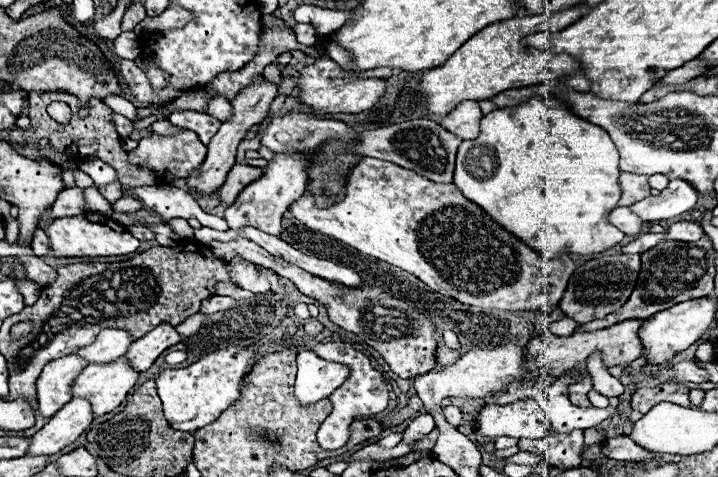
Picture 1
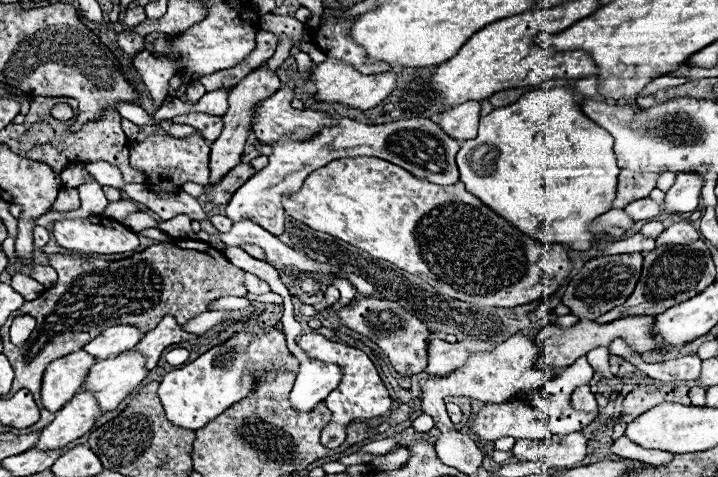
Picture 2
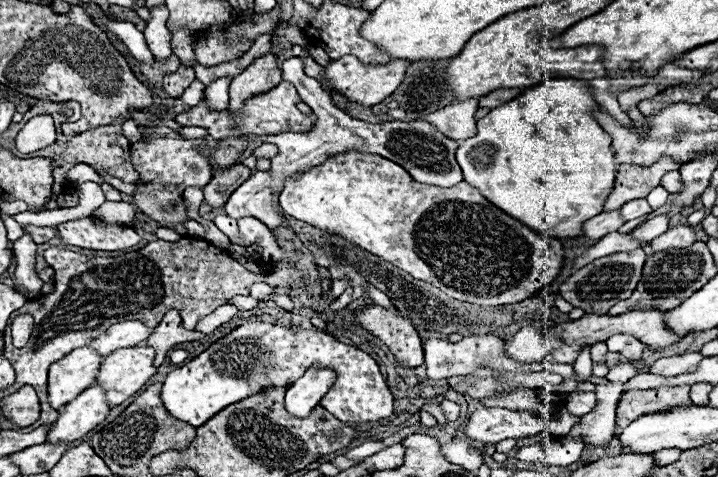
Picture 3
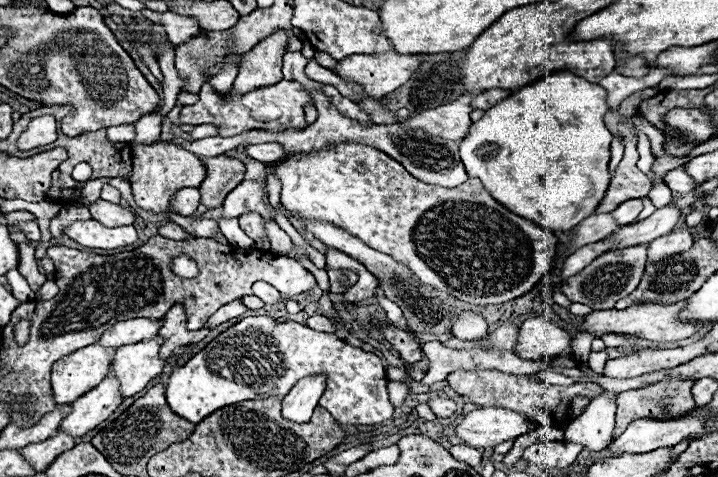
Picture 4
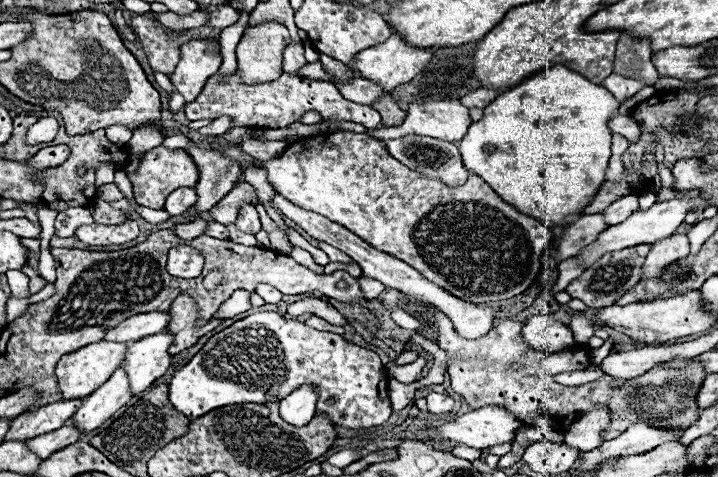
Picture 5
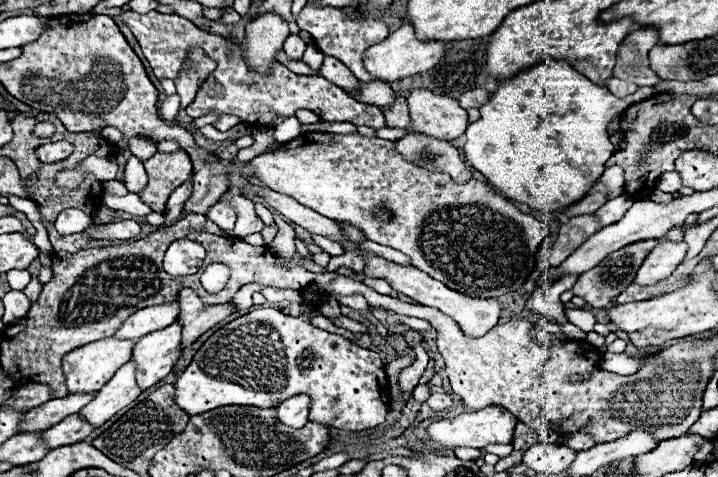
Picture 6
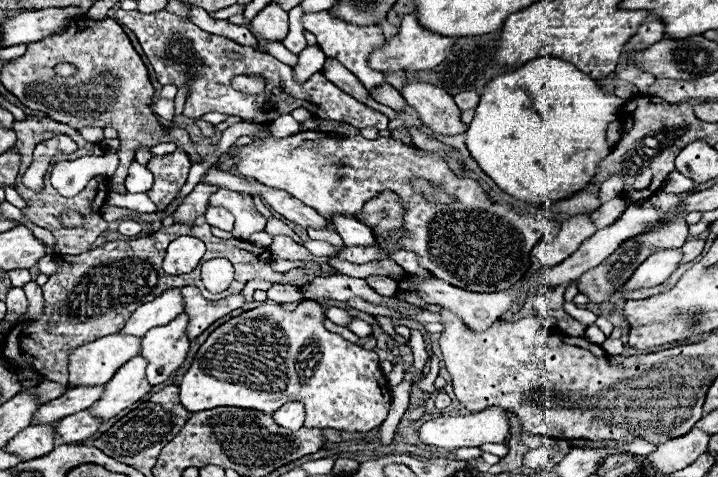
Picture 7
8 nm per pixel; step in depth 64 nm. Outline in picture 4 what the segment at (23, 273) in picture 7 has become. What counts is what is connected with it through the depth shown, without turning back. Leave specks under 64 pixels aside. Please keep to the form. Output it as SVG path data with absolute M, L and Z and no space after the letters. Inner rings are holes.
M16 268L14 270L8 270L6 276L8 276L9 285L12 286L12 294L18 296L20 302L26 302L26 300L32 300L34 298L34 292L30 290L28 282L24 282L24 278L18 274Z

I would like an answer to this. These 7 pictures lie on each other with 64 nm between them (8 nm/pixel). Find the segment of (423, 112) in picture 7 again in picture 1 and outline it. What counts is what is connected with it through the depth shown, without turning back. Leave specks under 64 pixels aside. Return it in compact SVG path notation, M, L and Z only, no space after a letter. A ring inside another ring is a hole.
M464 102L442 118L442 126L448 132L460 136L462 140L474 140L480 136L480 120L482 120L480 104Z

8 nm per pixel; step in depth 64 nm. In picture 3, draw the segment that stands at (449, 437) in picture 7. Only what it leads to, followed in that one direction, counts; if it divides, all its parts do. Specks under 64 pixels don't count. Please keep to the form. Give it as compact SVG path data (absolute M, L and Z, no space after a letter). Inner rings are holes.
M480 408L464 426L466 438L476 444L496 444L504 438L536 438L544 430L546 422L538 414L506 408Z

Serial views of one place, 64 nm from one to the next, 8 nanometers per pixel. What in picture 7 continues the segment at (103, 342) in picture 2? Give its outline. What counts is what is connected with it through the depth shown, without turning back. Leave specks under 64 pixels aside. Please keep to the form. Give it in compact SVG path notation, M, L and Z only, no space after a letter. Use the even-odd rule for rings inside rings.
M172 288L168 292L164 292L160 298L140 306L124 324L124 328L120 330L122 334L128 336L138 336L142 338L150 328L156 326L164 326L168 322L172 322L178 314L184 312L184 298L180 294L180 288Z

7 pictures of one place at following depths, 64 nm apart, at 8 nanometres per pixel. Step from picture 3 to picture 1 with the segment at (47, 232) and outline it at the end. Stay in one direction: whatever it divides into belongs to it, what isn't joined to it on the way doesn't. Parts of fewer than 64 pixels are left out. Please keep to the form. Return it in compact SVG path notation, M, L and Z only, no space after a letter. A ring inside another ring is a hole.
M36 230L34 238L32 238L32 252L34 256L46 256L48 252L48 236L44 230Z

